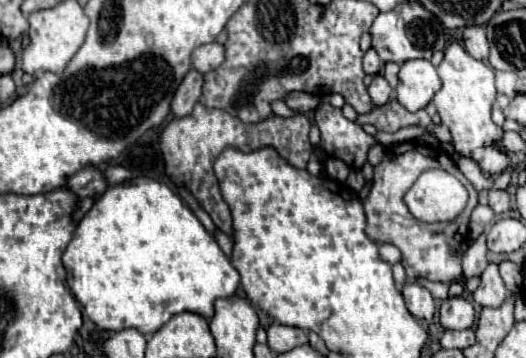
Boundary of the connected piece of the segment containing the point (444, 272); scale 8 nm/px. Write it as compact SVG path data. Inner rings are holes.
M403 142L403 144L389 148L385 158L373 168L373 172L375 172L373 186L367 194L367 198L363 200L363 208L367 214L367 230L365 232L377 242L391 242L401 250L401 254L403 254L401 264L405 266L409 278L427 278L433 282L449 282L453 278L459 278L463 272L461 270L461 256L453 256L451 248L467 238L469 216L471 216L471 210L477 206L477 190L459 172L457 164L443 150L429 148L423 144L415 144L415 142ZM429 168L443 168L443 170L451 172L453 176L457 176L459 180L465 180L465 186L469 190L473 190L473 198L469 200L467 208L453 222L423 224L421 220L415 220L409 214L409 208L405 208L405 202L403 202L405 192L409 190L411 184L415 184L419 174ZM407 242L409 242L409 246L407 246Z

